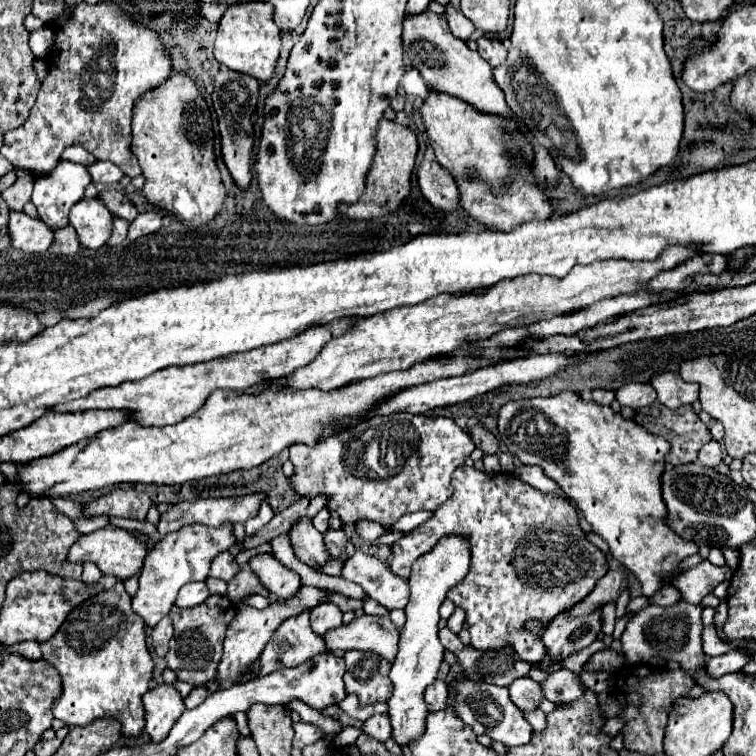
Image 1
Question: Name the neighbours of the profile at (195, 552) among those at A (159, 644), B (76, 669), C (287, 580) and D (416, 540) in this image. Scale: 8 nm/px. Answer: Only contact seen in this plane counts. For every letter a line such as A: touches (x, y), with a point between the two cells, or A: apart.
A: touches (159, 620)
B: touches (136, 613)
C: apart
D: apart

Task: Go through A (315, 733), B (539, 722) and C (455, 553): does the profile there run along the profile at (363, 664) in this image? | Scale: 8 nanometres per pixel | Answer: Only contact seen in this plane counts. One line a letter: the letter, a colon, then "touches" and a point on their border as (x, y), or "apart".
A: apart
B: apart
C: touches (391, 683)

